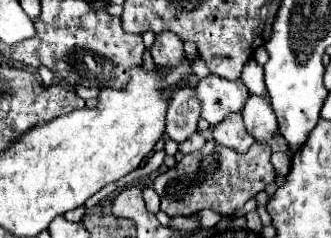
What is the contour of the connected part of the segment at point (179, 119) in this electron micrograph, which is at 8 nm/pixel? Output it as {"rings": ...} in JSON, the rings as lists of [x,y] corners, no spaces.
{"rings":[[[196,76],[188,80],[174,96],[166,114],[166,136],[174,142],[184,142],[190,134],[196,132],[196,124],[200,120],[200,104],[194,98]]]}

